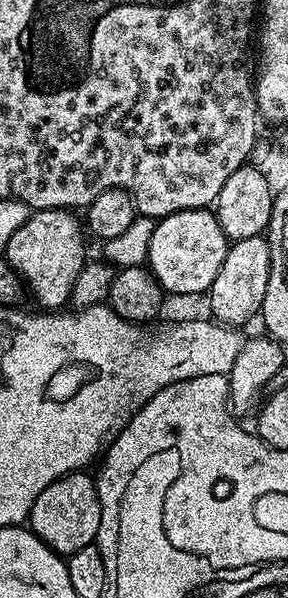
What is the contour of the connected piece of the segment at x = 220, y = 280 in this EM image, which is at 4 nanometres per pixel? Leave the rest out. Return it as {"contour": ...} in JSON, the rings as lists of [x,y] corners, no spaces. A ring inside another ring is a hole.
{"contour":[[[264,235],[243,238],[230,243],[227,258],[215,274],[215,282],[208,290],[211,298],[212,319],[226,326],[242,326],[256,317],[263,306],[263,294],[267,294],[267,278],[271,278],[271,250]]]}

